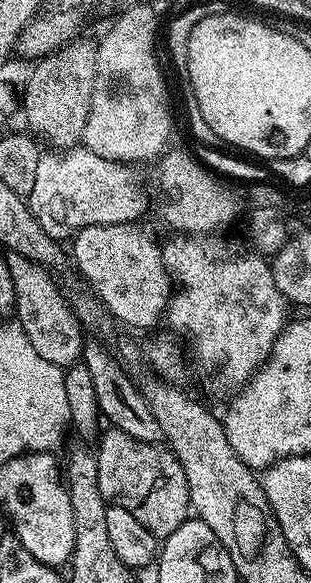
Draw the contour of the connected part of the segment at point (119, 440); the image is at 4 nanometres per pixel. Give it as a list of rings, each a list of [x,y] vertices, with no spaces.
[[[115,427],[103,430],[97,436],[97,443],[96,485],[106,504],[128,509],[159,541],[176,533],[183,521],[191,518],[188,477],[184,477],[180,461],[165,446],[136,441],[136,437],[128,437],[128,433]]]

